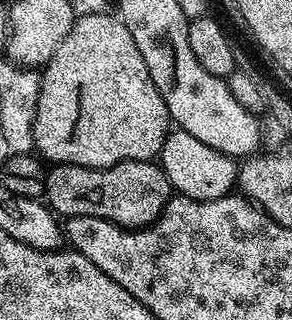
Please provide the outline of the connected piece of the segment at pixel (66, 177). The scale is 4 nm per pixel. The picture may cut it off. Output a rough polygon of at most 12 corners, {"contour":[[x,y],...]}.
{"contour":[[160,163],[53,164],[44,203],[58,217],[120,228],[161,219]]}

